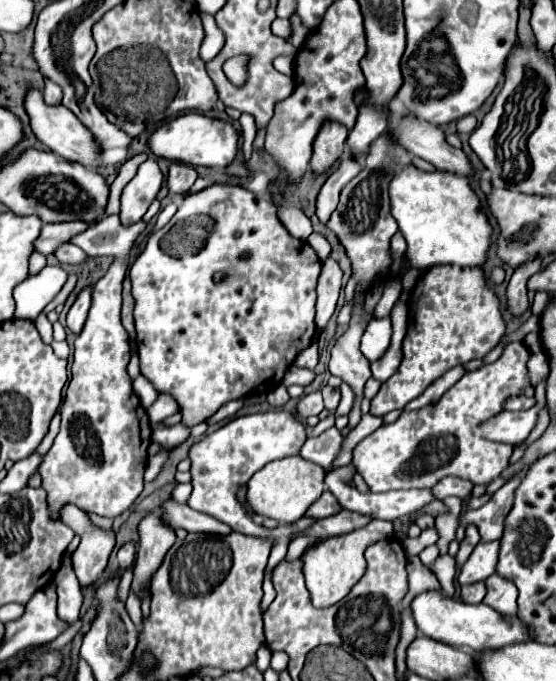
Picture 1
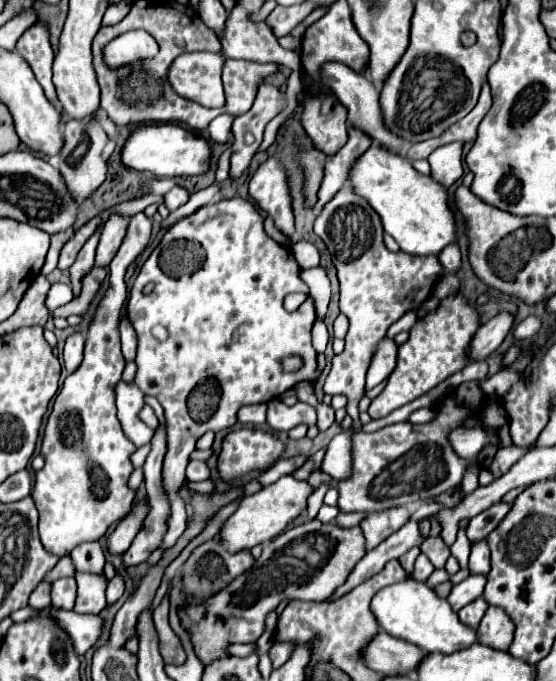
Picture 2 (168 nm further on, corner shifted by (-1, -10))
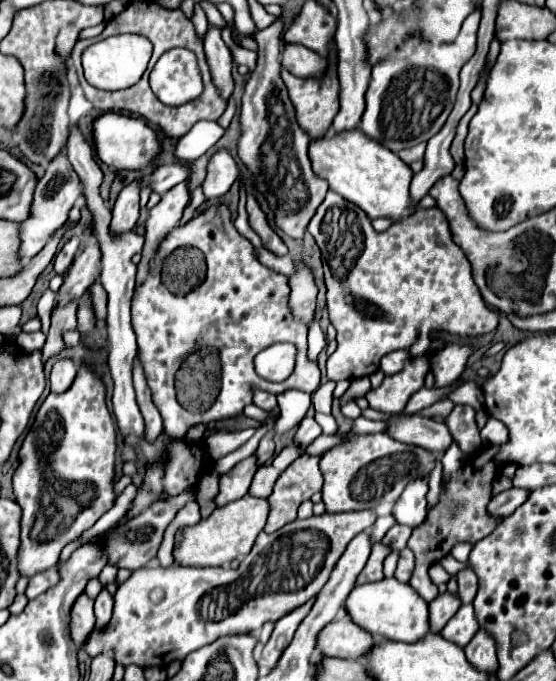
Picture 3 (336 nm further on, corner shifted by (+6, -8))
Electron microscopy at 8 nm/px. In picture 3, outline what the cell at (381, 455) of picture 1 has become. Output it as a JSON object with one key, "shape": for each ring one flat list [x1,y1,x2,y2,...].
{"shape":[[346,433,346,437,350,439,348,443,330,449,320,459,320,469,324,475,322,501,328,513,392,505,412,477,430,471,434,465,434,453,420,447,400,445,398,441,392,441,392,437,384,437,384,433]]}

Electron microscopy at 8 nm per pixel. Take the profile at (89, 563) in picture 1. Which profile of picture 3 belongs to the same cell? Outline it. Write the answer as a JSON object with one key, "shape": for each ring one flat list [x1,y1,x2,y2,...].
{"shape":[[82,593,82,597,76,601,76,607,72,607,72,621,70,621,70,635,72,641,78,647,84,647,88,635,94,631,94,601]]}

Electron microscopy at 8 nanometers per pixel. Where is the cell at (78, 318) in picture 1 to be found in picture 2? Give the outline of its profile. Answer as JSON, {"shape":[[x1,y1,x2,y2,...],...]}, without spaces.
{"shape":[[71,333,65,341,65,347,63,347,63,361,65,361,65,367,67,371,75,371,79,365,81,365,81,359,83,359,83,345,85,345,85,337,83,333]]}

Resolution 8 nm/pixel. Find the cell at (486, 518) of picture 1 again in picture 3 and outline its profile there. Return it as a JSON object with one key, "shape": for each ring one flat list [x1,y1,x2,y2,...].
{"shape":[[466,567,464,571,460,571,456,575,458,579,458,597,462,601,462,605,466,603,472,603,474,601,474,595,478,591,478,581,476,581,476,573,472,573,470,567]]}

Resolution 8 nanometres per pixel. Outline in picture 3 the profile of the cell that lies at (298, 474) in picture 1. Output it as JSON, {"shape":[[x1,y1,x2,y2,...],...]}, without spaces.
{"shape":[[244,495,224,507,214,509,208,519,200,519,192,527,182,527,182,541,172,549,174,563,180,567,220,567,232,563,238,557,248,555,252,541,264,529,268,517,268,501]]}

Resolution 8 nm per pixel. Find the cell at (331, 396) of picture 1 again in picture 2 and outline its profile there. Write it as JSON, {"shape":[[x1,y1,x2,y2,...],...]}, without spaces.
{"shape":[[319,401,319,403,315,405,315,409,317,409,317,417,319,417,317,427,319,427,321,431,329,429,329,427,333,425,333,421,335,421,335,411,333,411,333,407,327,405,327,403,323,403,323,401]]}

